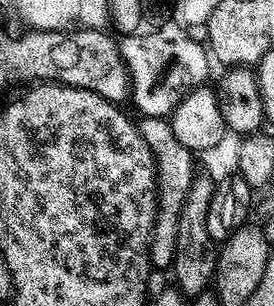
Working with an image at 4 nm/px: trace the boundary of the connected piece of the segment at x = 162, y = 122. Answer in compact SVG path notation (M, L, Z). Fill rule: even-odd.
M160 115L144 116L140 120L139 130L157 166L157 219L153 223L153 237L149 240L149 261L154 268L169 269L173 266L173 258L177 256L179 213L195 177L192 165L195 155L177 140L175 129L171 129L168 118Z

